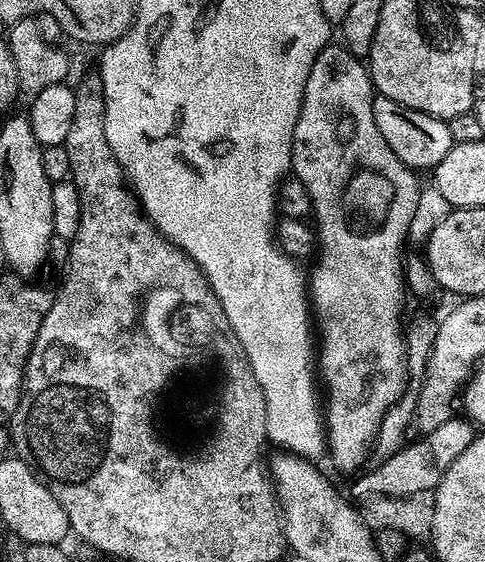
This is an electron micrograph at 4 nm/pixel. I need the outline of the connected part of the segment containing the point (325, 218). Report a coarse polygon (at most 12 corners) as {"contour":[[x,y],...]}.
{"contour":[[317,54],[291,166],[317,226],[325,448],[372,455],[408,384],[421,183],[368,65]]}

